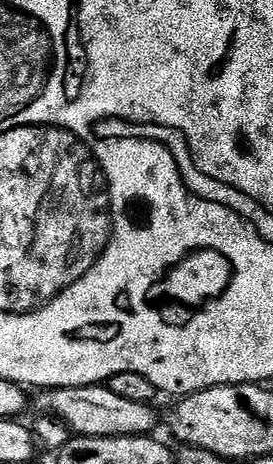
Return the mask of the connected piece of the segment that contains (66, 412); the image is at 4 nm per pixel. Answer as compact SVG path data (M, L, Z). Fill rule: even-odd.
M96 385L94 387L57 387L54 389L43 389L38 392L39 395L36 397L34 396L33 399L33 407L36 407L36 412L45 414L45 415L54 415L55 418L61 420L65 426L70 427L72 432L76 436L79 437L86 437L88 439L100 439L101 437L117 437L118 435L142 435L144 437L150 436L152 434L151 431L155 427L155 407L152 406L150 403L138 403L137 401L125 401L121 397L116 397L112 391L106 387L106 385Z

